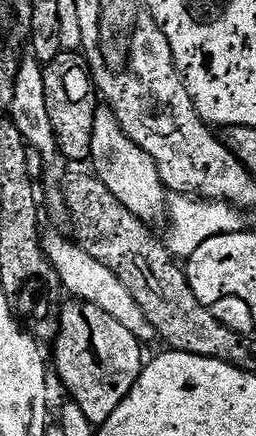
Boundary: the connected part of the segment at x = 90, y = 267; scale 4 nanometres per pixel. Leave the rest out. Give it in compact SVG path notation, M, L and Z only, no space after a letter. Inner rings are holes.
M55 232L49 233L48 236L46 233L42 237L42 242L53 270L57 270L64 289L70 295L72 292L75 295L72 297L76 301L92 304L101 310L105 310L105 314L109 314L109 318L117 318L117 322L121 322L121 326L125 326L125 330L129 330L129 334L133 334L141 342L156 339L157 335L149 322L149 318L145 318L145 314L141 310L141 306L137 306L133 294L129 294L129 290L125 290L121 278L117 278L117 274L113 274L113 270L109 270L109 266L101 266L101 262L97 262L97 258L89 255L72 239L66 240L65 237L58 236Z

